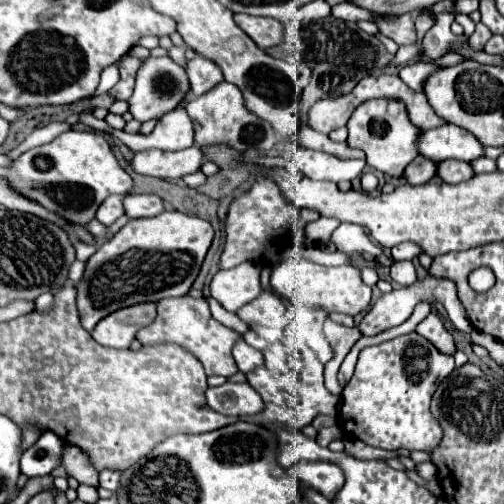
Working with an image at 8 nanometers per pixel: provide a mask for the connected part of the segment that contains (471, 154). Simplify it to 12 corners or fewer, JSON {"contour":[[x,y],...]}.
{"contour":[[456,125],[420,131],[416,149],[430,161],[484,155],[480,141]]}

